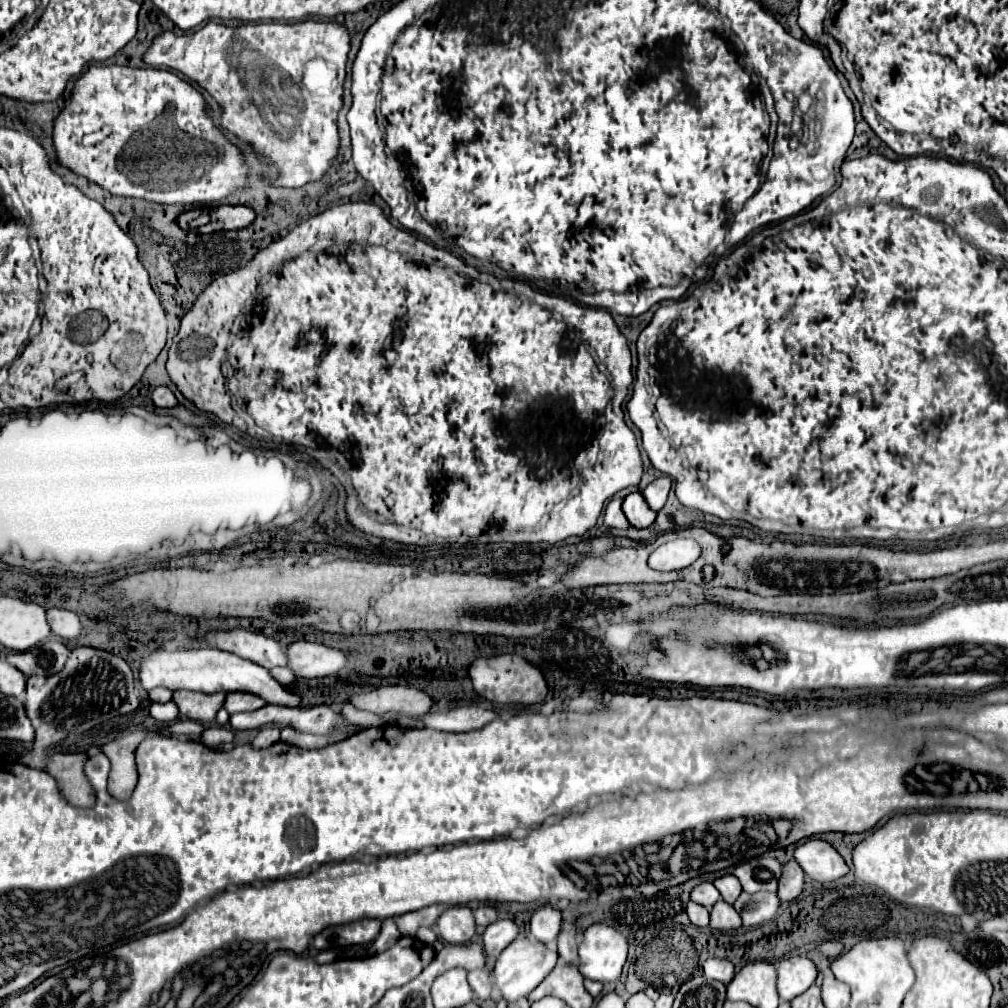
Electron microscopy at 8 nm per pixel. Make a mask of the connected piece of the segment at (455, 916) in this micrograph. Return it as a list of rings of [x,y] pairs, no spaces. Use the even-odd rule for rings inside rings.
[[[448,907],[438,923],[438,935],[446,943],[468,943],[474,933],[476,933],[476,923],[474,923],[474,913],[470,907]]]

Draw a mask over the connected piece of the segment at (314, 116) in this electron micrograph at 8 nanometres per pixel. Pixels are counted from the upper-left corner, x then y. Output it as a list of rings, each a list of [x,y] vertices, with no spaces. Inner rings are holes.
[[[208,21],[202,29],[190,35],[174,35],[172,31],[164,31],[154,37],[152,45],[146,49],[142,61],[150,67],[164,67],[172,71],[180,71],[190,81],[198,83],[208,95],[220,105],[220,127],[234,133],[238,139],[252,145],[258,157],[268,159],[268,163],[278,171],[274,179],[270,179],[272,187],[282,189],[298,189],[306,183],[318,181],[332,167],[332,161],[338,155],[340,143],[336,115],[343,107],[344,67],[350,51],[350,33],[340,23],[320,23],[320,21],[304,21],[304,23],[244,23],[240,27],[228,27],[222,23]],[[322,57],[329,69],[340,81],[332,95],[310,95],[302,87],[302,71],[306,61]]]

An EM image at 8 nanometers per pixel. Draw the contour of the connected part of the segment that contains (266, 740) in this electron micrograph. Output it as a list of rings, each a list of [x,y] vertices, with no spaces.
[[[264,727],[264,729],[260,729],[260,733],[252,741],[252,745],[256,749],[260,749],[260,747],[270,747],[276,741],[280,741],[280,729],[278,727]]]

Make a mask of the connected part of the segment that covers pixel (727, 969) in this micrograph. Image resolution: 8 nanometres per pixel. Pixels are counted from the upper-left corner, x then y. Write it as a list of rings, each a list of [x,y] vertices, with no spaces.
[[[708,959],[702,969],[708,979],[716,979],[722,983],[730,983],[734,977],[734,965],[728,959]]]

